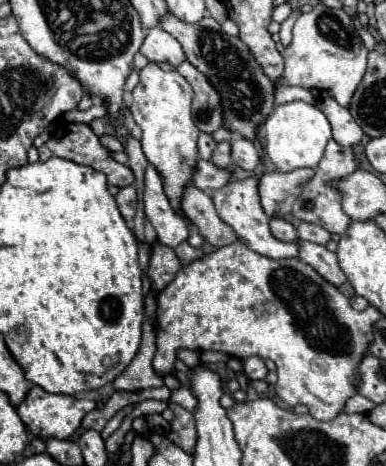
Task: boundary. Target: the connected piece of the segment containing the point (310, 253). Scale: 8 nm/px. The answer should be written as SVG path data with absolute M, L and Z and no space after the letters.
M297 240L297 244L299 244L299 260L313 266L327 282L341 286L347 280L337 264L337 256L329 252L325 246L305 242L305 240Z

